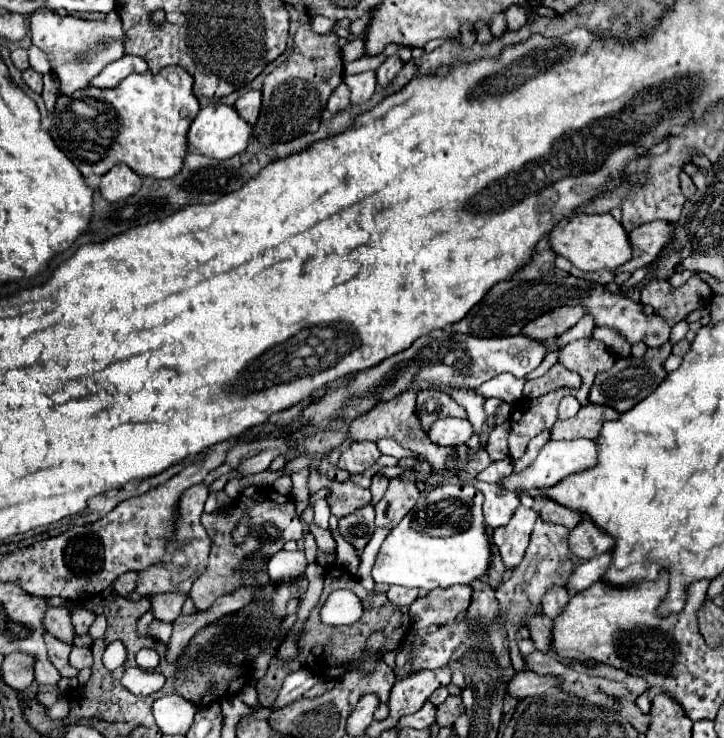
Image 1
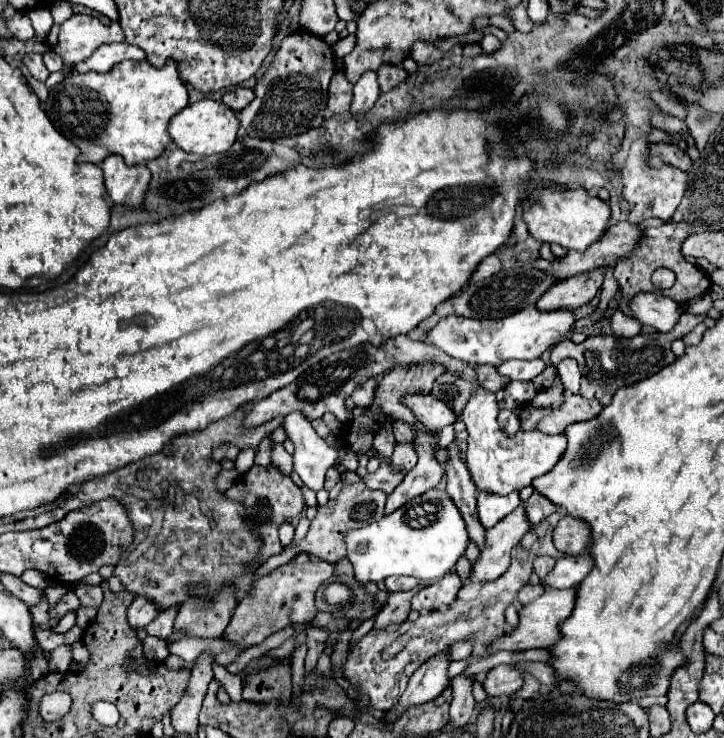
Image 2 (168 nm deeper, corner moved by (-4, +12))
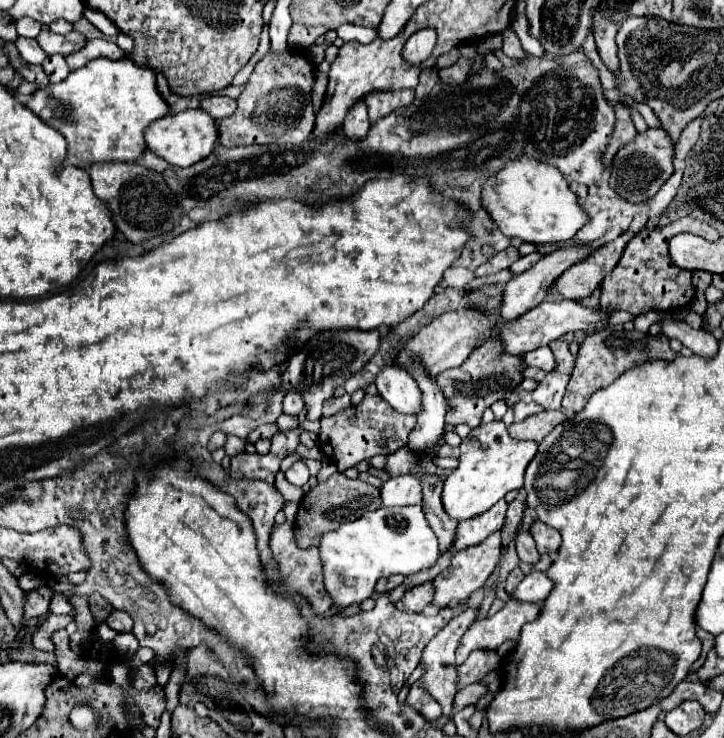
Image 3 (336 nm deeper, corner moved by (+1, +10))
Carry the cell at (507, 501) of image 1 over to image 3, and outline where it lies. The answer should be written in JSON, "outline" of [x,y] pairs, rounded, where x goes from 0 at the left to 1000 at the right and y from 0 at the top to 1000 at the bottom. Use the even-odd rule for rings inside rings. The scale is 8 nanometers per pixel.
{"outline":[[[689,678],[678,691],[662,696],[662,699],[637,705],[634,729],[628,732],[628,745],[640,745],[645,740],[662,737],[662,734],[667,734],[667,729],[673,729],[684,718],[692,718],[695,707],[698,707],[698,694],[700,694],[700,680]]]}

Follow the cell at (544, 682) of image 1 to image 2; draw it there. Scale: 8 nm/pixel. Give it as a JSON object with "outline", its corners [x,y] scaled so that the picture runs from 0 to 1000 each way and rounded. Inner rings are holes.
{"outline":[[[693,900],[674,911],[671,921],[666,924],[666,932],[674,943],[704,943],[715,932],[721,932],[721,927],[721,911],[715,911],[707,900]]]}

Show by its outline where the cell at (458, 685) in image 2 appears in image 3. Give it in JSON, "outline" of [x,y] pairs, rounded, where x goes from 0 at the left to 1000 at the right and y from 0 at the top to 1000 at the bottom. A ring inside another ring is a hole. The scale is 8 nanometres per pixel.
{"outline":[[[656,881],[637,902],[631,902],[631,935],[642,932],[651,924],[664,924],[678,908],[689,902],[692,892],[686,883],[673,883],[673,881]]]}

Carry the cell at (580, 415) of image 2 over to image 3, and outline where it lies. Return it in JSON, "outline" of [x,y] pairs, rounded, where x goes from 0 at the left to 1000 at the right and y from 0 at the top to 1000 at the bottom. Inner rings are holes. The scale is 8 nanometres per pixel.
{"outline":[[[750,556],[739,564],[731,564],[722,572],[706,575],[703,588],[717,596],[739,596],[747,599],[769,575],[780,572],[783,564],[775,556]]]}

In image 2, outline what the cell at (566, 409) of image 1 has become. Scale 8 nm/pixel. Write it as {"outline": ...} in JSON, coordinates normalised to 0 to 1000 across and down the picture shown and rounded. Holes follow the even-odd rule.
{"outline":[[[779,485],[779,488],[768,496],[768,501],[771,501],[771,512],[779,518],[782,528],[785,528],[787,534],[798,534],[804,507],[801,507],[801,499],[798,499],[796,488],[790,488],[790,485]]]}

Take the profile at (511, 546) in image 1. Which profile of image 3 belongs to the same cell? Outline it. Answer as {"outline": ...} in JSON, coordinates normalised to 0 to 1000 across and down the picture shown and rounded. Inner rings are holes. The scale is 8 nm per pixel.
{"outline":[[[692,718],[675,724],[675,729],[670,729],[667,734],[656,737],[656,740],[648,740],[645,745],[634,745],[626,751],[626,759],[623,759],[623,767],[617,770],[617,775],[606,778],[601,786],[598,786],[598,794],[601,794],[601,813],[598,818],[601,821],[631,821],[634,816],[645,813],[656,799],[667,797],[673,791],[673,786],[678,783],[684,767],[689,764],[689,756],[692,756],[692,748],[695,748],[695,737],[692,737]]]}

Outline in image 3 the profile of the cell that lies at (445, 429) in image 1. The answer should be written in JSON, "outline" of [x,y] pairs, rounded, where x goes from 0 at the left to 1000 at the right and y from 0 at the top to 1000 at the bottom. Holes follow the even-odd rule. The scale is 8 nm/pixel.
{"outline":[[[535,496],[521,507],[521,528],[529,542],[535,542],[548,558],[576,564],[584,553],[584,531],[576,518],[548,496]]]}

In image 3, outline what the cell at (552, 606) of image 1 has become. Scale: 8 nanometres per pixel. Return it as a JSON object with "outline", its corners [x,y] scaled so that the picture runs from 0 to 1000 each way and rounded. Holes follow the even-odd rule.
{"outline":[[[728,721],[714,724],[714,751],[717,751],[720,762],[725,762],[731,767],[739,767],[744,762],[747,751],[742,748],[742,740],[739,740],[739,732],[733,724],[728,724]]]}

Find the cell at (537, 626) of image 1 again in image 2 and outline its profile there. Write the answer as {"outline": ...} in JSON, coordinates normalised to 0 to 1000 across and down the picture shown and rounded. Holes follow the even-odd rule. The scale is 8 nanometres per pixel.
{"outline":[[[727,791],[727,794],[715,802],[715,813],[718,813],[721,818],[729,818],[729,816],[740,813],[743,808],[749,808],[749,805],[751,805],[751,797],[749,797],[746,791]]]}

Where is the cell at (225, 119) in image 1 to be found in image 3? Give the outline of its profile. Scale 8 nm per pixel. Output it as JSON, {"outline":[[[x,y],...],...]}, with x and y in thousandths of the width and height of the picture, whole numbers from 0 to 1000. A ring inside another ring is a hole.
{"outline":[[[261,146],[244,154],[231,154],[228,160],[214,163],[206,173],[203,173],[203,198],[209,206],[214,206],[217,211],[228,214],[231,220],[236,220],[239,225],[267,225],[269,220],[286,214],[294,201],[300,198],[302,190],[302,176],[300,176],[300,165],[291,160],[289,152],[283,152],[280,146]]]}

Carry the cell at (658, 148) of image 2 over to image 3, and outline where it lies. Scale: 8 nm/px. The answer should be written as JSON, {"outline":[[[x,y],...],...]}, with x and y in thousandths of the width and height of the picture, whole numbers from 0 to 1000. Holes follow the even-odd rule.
{"outline":[[[894,176],[888,182],[880,184],[877,192],[863,195],[849,217],[847,217],[847,230],[844,230],[844,241],[841,249],[844,255],[852,257],[852,263],[858,263],[860,268],[872,271],[872,274],[885,274],[899,268],[913,249],[930,236],[930,195],[927,187],[919,176]]]}

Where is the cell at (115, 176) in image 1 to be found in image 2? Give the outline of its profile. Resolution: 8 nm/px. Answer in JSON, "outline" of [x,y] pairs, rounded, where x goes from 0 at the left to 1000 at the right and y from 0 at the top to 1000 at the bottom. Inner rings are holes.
{"outline":[[[149,211],[141,222],[146,260],[155,276],[169,276],[174,282],[196,282],[202,255],[207,249],[207,230],[202,225],[174,225],[166,211]]]}

